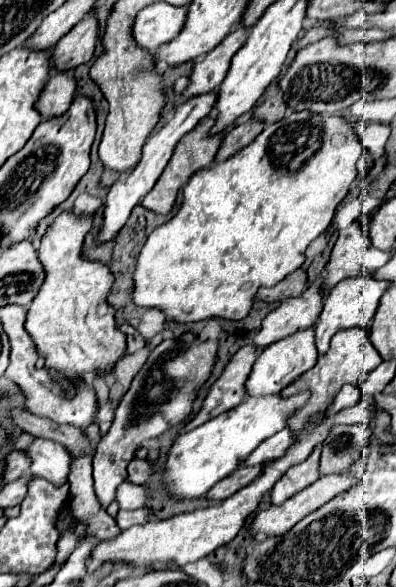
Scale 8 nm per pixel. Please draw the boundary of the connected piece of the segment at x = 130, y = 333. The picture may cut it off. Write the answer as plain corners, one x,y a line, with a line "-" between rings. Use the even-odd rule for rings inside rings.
123,324
121,332
127,334
127,352
137,352
145,346
145,338
131,324

